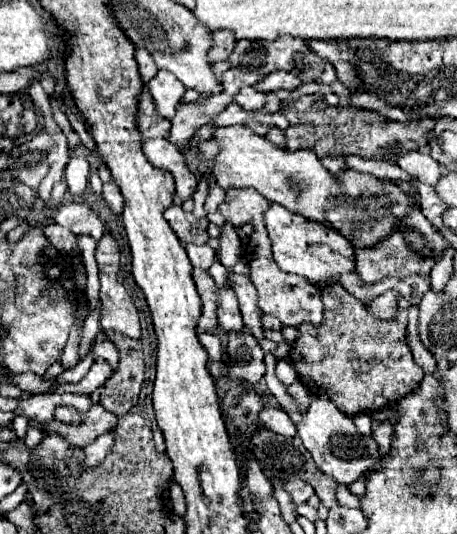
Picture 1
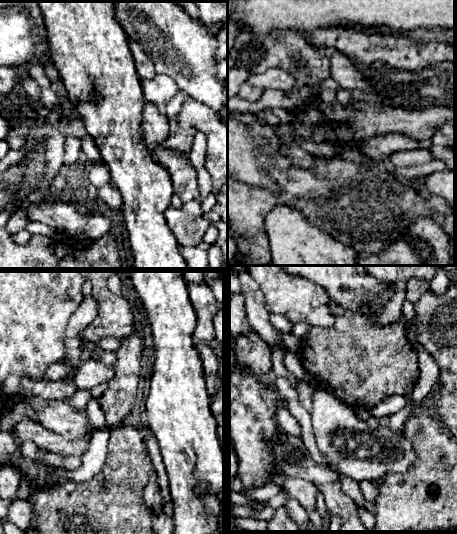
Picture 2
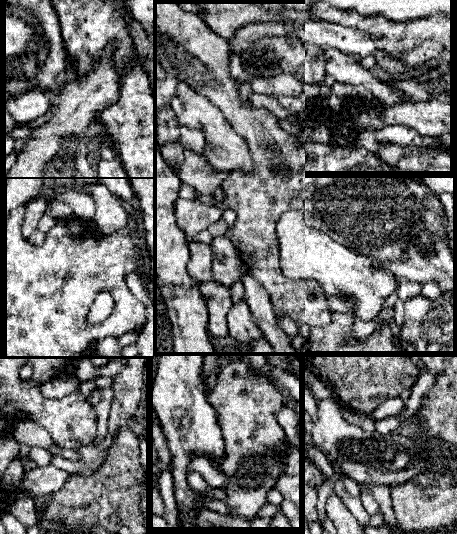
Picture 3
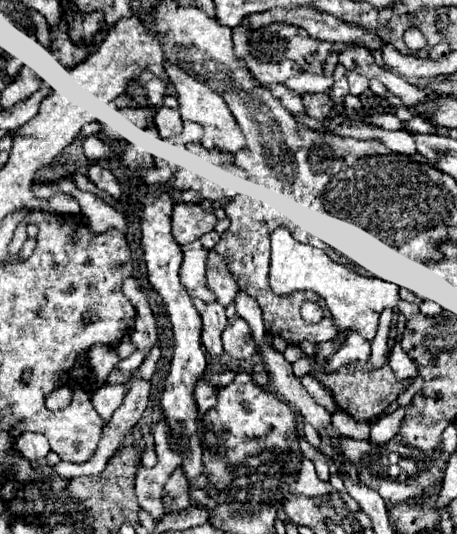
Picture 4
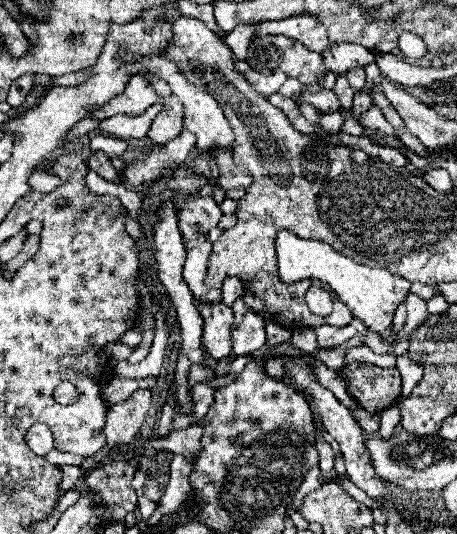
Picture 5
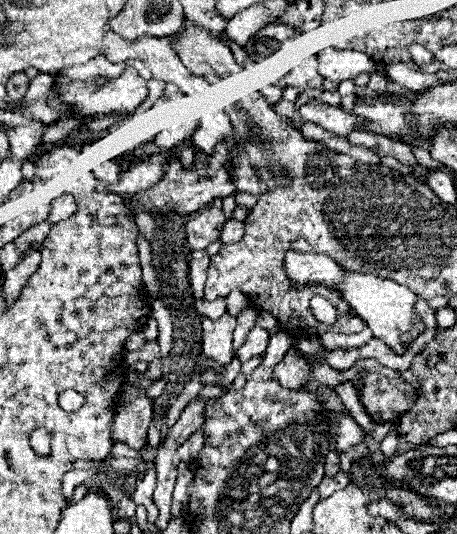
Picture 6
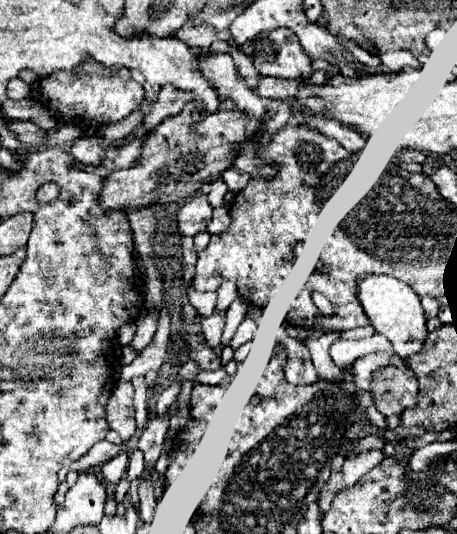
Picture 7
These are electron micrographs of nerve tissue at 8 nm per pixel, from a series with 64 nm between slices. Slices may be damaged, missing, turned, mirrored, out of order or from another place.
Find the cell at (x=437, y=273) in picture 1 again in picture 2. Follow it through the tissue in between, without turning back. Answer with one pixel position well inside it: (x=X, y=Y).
(x=439, y=285)

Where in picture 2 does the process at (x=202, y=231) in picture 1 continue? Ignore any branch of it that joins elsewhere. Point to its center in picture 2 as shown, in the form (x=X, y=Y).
(x=189, y=230)

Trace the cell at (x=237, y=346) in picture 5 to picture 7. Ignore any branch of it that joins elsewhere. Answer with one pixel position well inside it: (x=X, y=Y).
(x=248, y=331)

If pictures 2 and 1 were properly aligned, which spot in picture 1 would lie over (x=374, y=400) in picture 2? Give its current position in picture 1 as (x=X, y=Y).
(x=372, y=405)

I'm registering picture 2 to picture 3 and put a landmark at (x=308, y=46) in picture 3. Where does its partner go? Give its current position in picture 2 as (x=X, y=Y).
(x=311, y=50)

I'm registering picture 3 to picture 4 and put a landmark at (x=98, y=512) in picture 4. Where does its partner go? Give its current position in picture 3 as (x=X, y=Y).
(x=95, y=509)

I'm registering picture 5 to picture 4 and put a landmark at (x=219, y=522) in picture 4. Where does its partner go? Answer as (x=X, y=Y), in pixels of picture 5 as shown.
(x=222, y=518)

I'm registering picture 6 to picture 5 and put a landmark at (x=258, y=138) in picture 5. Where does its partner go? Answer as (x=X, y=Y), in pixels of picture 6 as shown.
(x=263, y=148)

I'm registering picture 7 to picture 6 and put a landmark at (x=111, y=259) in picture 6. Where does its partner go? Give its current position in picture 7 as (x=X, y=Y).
(x=97, y=245)

